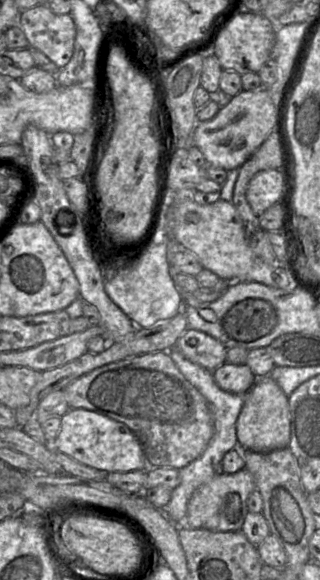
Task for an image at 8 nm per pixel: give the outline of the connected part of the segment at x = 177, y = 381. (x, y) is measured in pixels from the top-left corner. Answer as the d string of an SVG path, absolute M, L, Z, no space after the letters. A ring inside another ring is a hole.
M167 351L132 356L96 368L62 389L70 408L84 408L124 423L137 437L149 468L181 469L197 459L213 434L213 416L207 400L185 378Z

